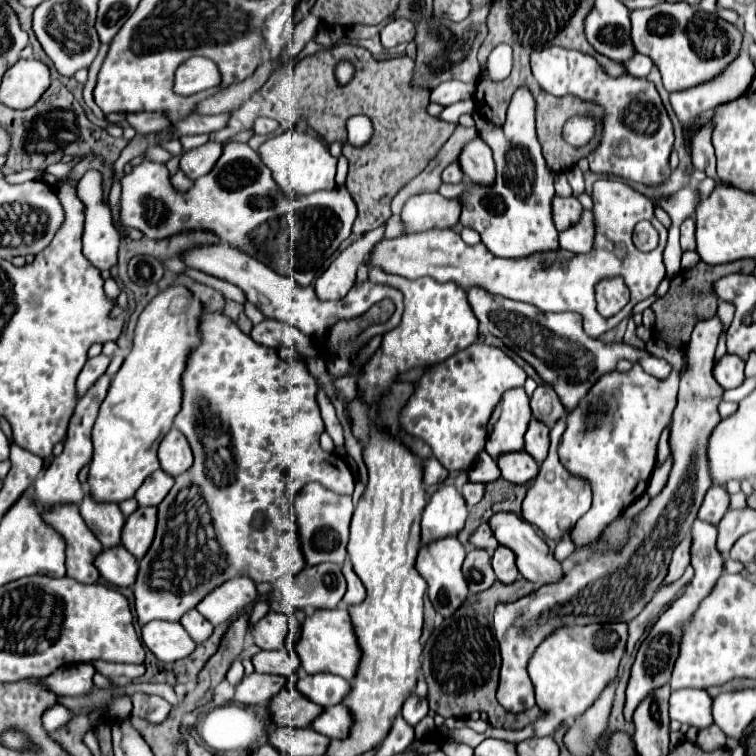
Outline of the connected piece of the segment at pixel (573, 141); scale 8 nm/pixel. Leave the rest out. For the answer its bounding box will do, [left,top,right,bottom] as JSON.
[563,114,597,148]

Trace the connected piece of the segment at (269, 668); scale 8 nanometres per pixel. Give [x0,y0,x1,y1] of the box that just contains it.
[253,648,299,680]

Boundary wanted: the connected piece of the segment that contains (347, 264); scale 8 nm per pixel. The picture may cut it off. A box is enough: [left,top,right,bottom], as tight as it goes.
[315,224,385,300]

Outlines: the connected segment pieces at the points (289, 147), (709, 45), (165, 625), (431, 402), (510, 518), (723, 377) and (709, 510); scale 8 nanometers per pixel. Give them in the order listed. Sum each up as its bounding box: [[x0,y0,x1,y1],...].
[[259,130,337,198],[631,4,743,92],[143,620,195,662],[399,344,527,472],[489,512,563,586],[713,354,745,390],[699,486,729,526]]

